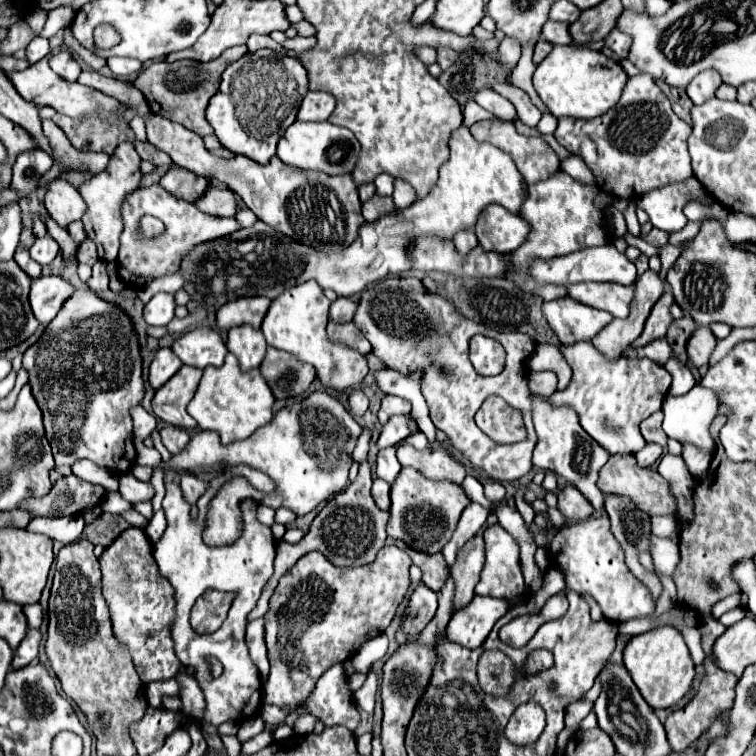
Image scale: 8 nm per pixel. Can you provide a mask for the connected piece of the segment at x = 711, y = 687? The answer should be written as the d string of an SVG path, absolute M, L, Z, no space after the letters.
M712 655L706 659L706 677L702 679L700 683L700 691L696 693L696 697L684 707L684 709L678 709L678 711L672 711L664 723L666 727L666 733L668 733L668 741L670 741L670 747L674 751L684 751L686 747L690 747L726 709L732 707L732 701L734 701L734 687L736 687L736 681L738 677L732 675L732 673L726 673L722 669L718 669L712 661Z

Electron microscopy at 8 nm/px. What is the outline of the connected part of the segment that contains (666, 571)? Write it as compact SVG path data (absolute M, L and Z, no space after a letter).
M652 535L652 561L654 561L654 571L658 575L666 575L672 577L678 561L680 561L680 553L678 553L678 539L660 539Z

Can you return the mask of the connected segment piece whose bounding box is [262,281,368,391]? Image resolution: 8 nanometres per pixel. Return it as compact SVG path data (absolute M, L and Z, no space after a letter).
M306 281L302 285L286 289L280 297L276 297L264 317L264 337L268 345L288 351L298 359L314 365L316 375L324 387L346 391L350 387L358 387L368 375L368 361L356 349L348 345L334 343L328 339L326 323L328 323L328 307L330 301L322 293L322 287L316 281Z

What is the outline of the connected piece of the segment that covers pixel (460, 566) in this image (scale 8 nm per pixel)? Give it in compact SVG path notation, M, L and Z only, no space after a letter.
M476 535L458 551L456 563L452 567L452 577L456 583L454 609L460 609L462 605L468 605L472 601L482 565L484 565L484 539L482 535Z

